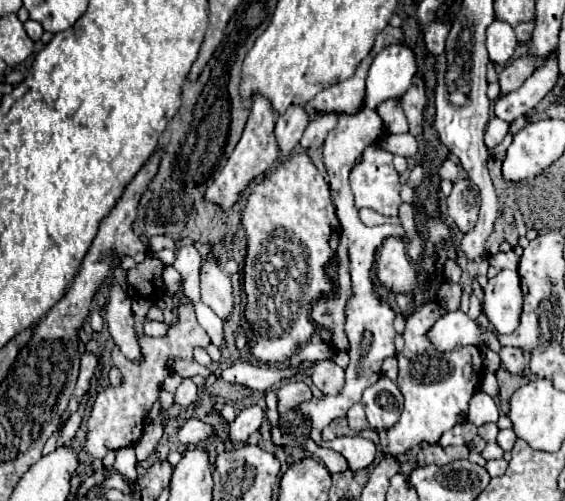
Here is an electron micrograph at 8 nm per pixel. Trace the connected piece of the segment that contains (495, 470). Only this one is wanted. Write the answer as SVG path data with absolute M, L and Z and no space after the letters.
M505 459L487 461L485 469L487 469L487 473L489 473L491 477L499 477L499 475L503 475L503 473L505 473L505 469L507 469L507 461L505 461Z

